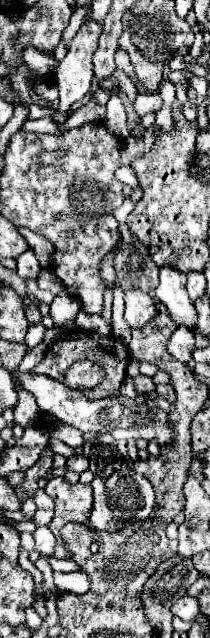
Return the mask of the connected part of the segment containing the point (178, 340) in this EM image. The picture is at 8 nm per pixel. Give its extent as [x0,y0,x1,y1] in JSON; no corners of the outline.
[168,327,194,363]

